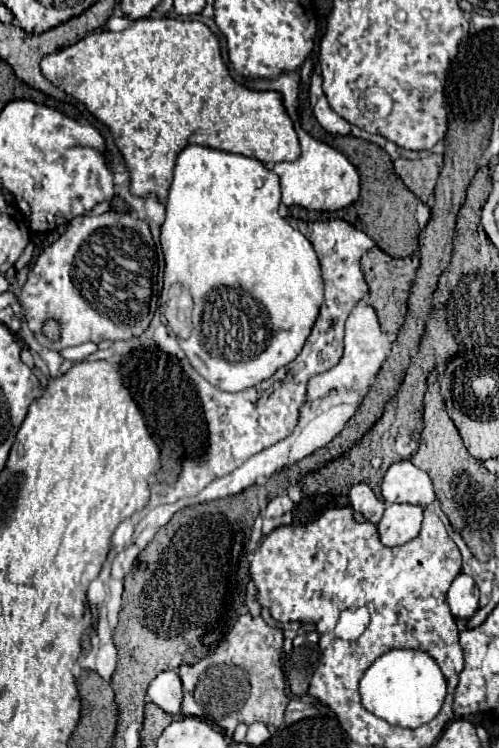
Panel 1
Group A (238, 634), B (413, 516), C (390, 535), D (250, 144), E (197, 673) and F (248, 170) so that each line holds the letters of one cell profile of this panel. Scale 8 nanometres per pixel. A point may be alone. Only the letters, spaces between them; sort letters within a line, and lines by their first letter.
A E
B C
D
F

